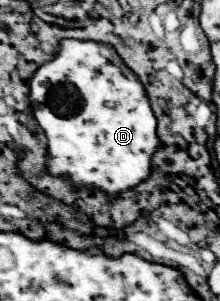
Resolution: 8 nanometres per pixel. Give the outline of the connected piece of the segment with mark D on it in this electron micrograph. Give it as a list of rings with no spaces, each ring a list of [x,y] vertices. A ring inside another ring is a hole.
[[[77,39],[61,41],[61,51],[51,65],[37,69],[31,81],[31,105],[33,117],[39,121],[49,141],[49,173],[69,175],[75,187],[97,187],[109,193],[109,197],[115,197],[117,193],[131,189],[149,177],[151,155],[161,145],[155,133],[157,119],[151,111],[143,85],[135,77],[125,77],[121,67],[109,63],[105,57],[105,45]],[[63,159],[71,159],[67,163],[73,169],[63,169]]]

